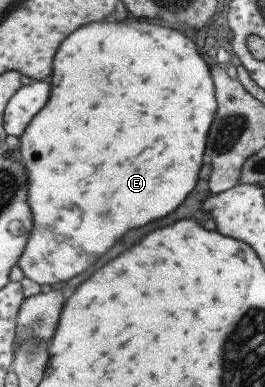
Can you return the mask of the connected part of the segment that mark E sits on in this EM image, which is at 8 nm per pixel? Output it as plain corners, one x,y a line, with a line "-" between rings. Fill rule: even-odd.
147,20
95,22
76,30
75,34
69,36
69,40
65,39
65,44
61,44
60,48
61,52
57,53
57,68
53,72
52,99
19,138
20,155
28,169
28,201
32,205
36,222
30,232
28,246
21,255
18,265
25,277
41,286
67,282
87,272
97,262
97,258
107,254
131,228
141,228
141,232
133,232
133,236
129,236
129,240
125,240
125,244
121,244
117,252
125,252
125,248
133,248
133,244
139,244
145,238
145,232
149,232
149,228
143,228
143,226
169,216
169,212
175,212
199,184
199,172
203,168
209,130
218,111
212,68
209,68
209,64
203,60
203,55
199,54
195,42
191,42
191,38
187,38
177,30
151,24

